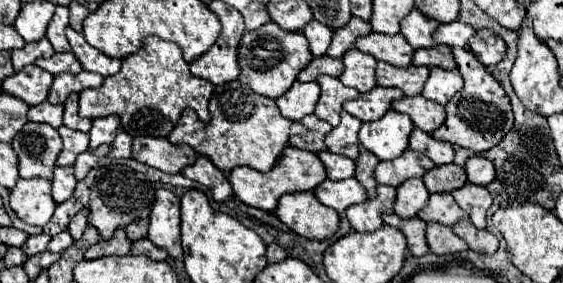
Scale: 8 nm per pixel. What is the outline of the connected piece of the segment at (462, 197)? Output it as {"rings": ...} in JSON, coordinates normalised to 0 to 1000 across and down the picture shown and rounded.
{"rings":[[[826,650],[822,664],[805,678],[805,700],[833,756],[837,784],[847,806],[861,806],[865,799],[861,756],[865,756],[865,735],[872,728],[872,686],[869,686],[869,671],[861,657]]]}

